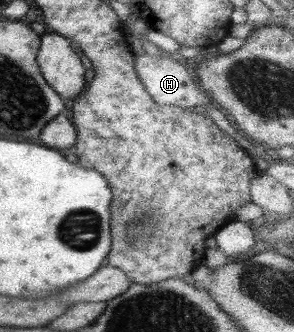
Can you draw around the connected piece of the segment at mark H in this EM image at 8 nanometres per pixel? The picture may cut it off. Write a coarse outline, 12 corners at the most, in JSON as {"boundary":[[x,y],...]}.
{"boundary":[[168,55],[134,58],[157,105],[213,107],[187,69]]}

